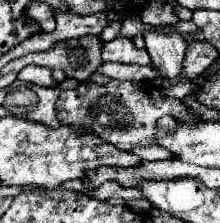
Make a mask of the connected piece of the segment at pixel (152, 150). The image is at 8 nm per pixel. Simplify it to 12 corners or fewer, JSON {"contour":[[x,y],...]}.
{"contour":[[163,146],[133,150],[141,160],[165,160],[175,154]]}

